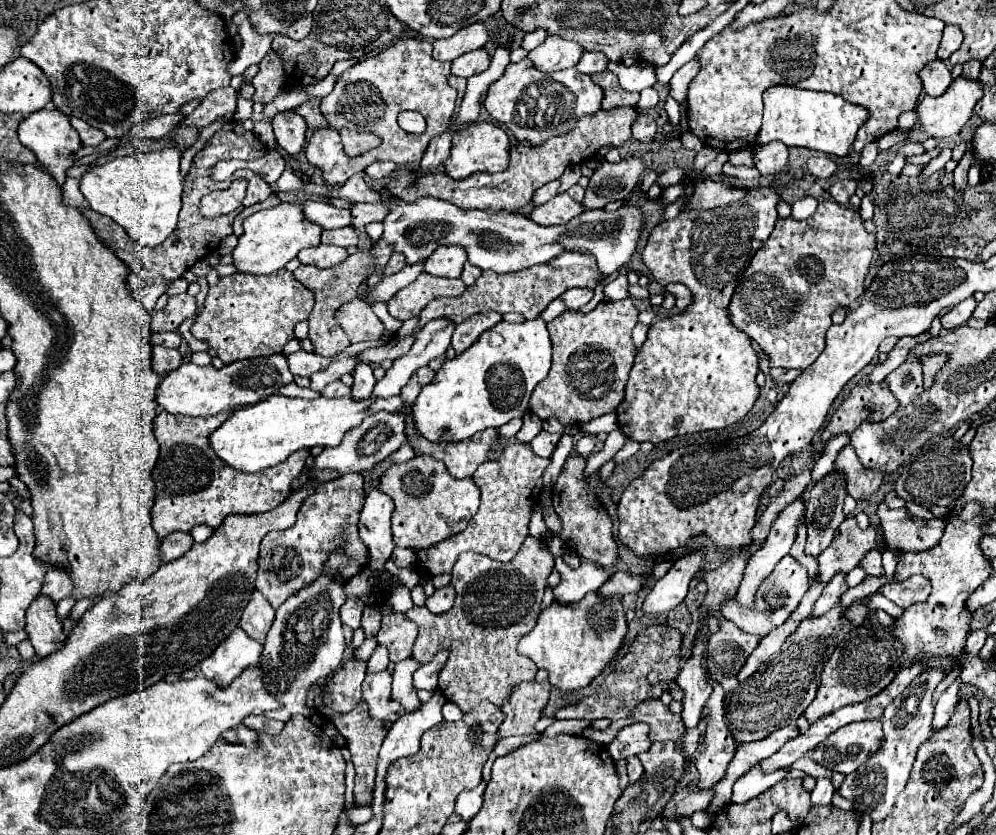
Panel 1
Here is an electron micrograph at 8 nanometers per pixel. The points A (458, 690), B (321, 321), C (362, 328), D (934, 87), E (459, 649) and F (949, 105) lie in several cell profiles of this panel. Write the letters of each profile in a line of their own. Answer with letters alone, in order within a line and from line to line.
A E
B
C
D
F

